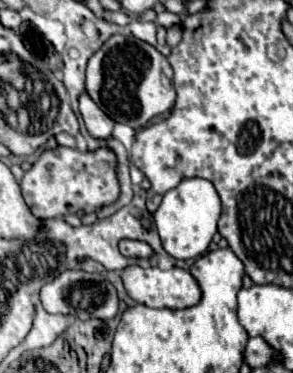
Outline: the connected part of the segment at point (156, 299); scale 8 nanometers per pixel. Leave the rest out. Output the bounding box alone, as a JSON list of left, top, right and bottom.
[122,266,202,310]

